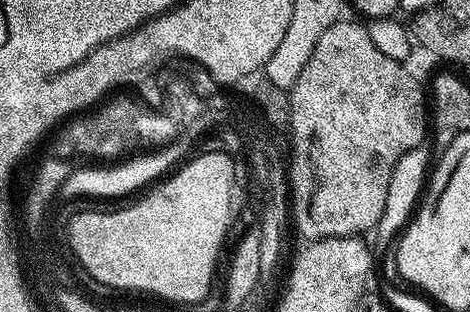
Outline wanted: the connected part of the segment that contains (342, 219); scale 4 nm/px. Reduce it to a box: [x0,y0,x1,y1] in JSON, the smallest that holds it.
[288,17,428,241]

